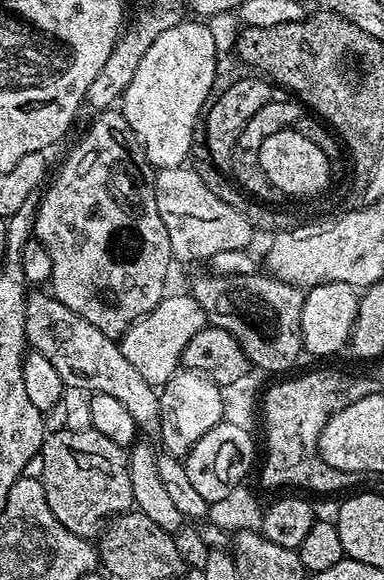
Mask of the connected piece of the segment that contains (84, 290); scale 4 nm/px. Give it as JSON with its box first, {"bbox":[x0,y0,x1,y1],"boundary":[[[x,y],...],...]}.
{"bbox":[34,109,172,337],"boundary":[[[111,109],[101,112],[95,119],[98,120],[87,129],[86,136],[75,145],[70,156],[68,156],[63,163],[62,168],[60,168],[55,175],[53,172],[48,186],[41,192],[38,203],[38,213],[36,215],[36,225],[34,226],[34,235],[42,242],[44,249],[48,249],[48,257],[52,257],[53,282],[55,284],[66,283],[67,291],[66,295],[64,294],[64,302],[68,309],[78,314],[84,321],[91,322],[97,329],[102,330],[104,334],[111,337],[118,337],[121,336],[123,332],[126,332],[137,319],[143,318],[150,310],[154,309],[158,303],[161,302],[163,296],[167,294],[166,278],[170,275],[172,256],[170,253],[168,229],[164,229],[164,221],[160,221],[160,209],[156,209],[154,175],[152,174],[150,164],[146,161],[145,151],[138,145],[129,147],[129,145],[118,136],[129,136],[131,134],[130,125],[124,116],[122,116],[121,110]]]}

